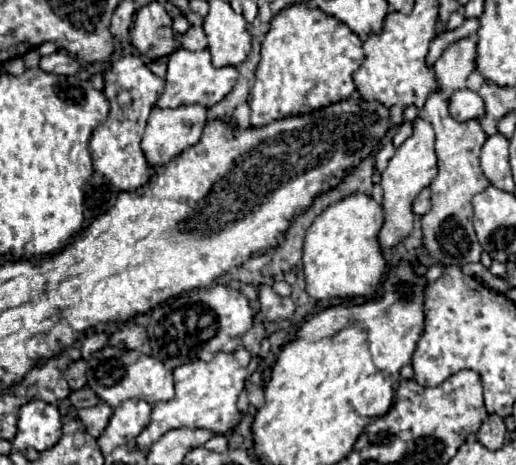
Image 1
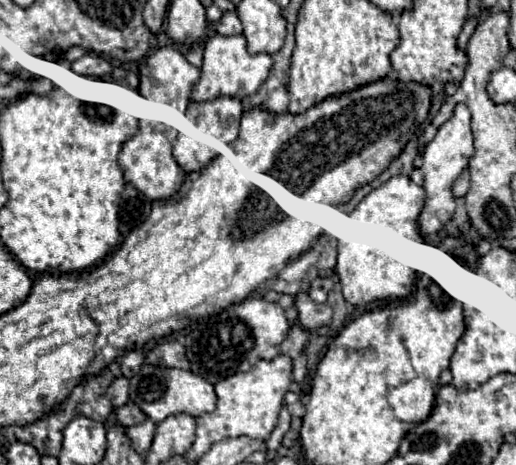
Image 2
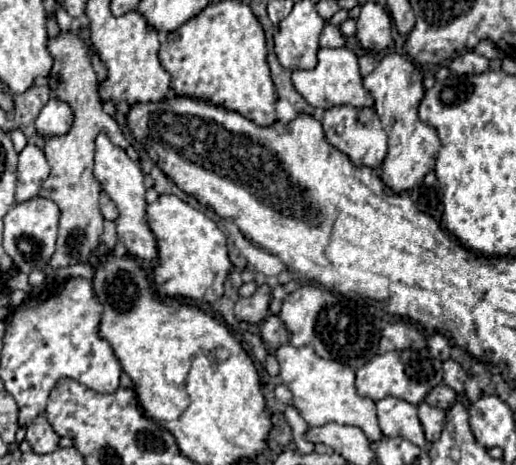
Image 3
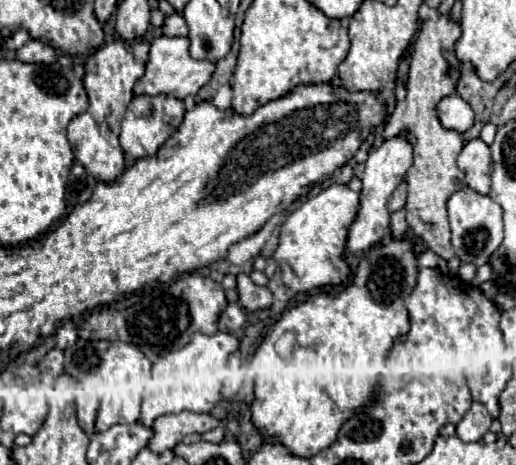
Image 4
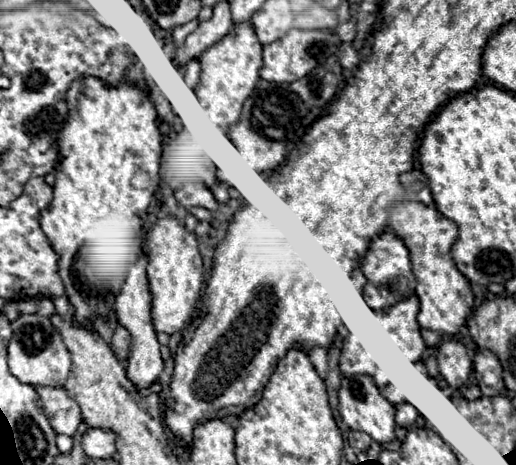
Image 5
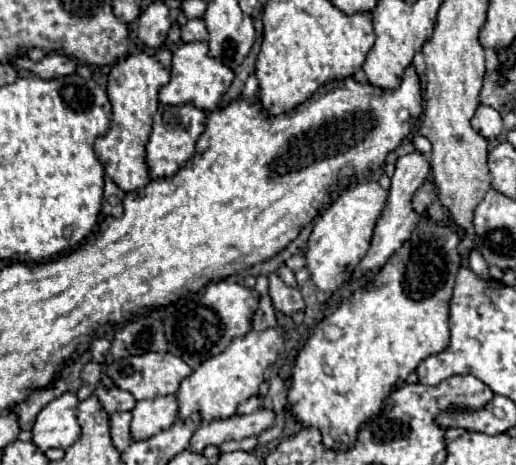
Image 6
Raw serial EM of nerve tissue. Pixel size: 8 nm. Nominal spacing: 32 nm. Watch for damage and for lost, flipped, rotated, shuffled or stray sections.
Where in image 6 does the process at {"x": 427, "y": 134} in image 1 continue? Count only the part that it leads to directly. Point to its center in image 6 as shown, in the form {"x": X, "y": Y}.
{"x": 397, "y": 222}

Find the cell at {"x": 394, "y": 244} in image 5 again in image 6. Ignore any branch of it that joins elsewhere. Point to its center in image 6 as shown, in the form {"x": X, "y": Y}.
{"x": 176, "y": 129}

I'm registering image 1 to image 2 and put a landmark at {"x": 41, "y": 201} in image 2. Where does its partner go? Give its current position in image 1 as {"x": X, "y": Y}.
{"x": 11, "y": 178}

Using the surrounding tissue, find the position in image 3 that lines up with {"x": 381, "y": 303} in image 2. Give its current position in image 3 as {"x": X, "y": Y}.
{"x": 184, "y": 302}

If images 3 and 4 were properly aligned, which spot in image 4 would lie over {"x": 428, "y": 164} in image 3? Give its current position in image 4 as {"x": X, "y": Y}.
{"x": 78, "y": 153}

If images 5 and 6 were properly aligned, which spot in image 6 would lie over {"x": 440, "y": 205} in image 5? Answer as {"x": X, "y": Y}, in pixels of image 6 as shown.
{"x": 99, "y": 171}

